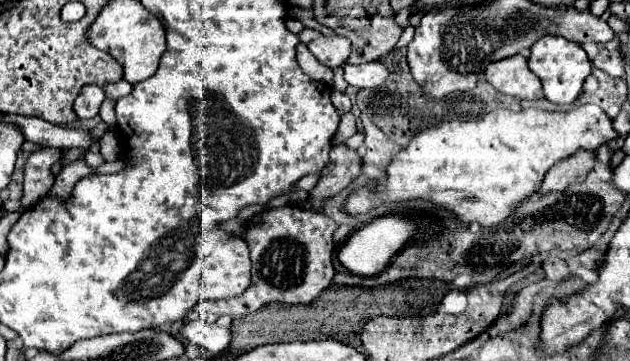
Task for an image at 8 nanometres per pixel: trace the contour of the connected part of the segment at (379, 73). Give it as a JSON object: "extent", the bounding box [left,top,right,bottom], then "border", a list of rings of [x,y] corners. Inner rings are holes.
{"extent":[345,62,389,88],"border":[[[365,62],[365,64],[345,64],[345,80],[347,84],[351,86],[357,86],[357,88],[377,88],[381,86],[387,76],[389,76],[389,70],[383,62]]]}

